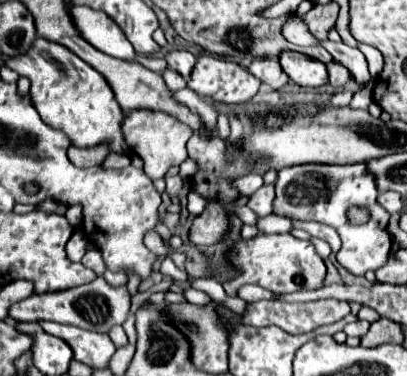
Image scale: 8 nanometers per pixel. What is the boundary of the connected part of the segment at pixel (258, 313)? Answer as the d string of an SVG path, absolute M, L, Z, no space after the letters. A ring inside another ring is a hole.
M269 299L269 301L247 303L247 309L237 323L251 325L251 327L275 325L291 335L301 335L301 333L309 333L321 325L331 325L337 319L343 319L345 315L349 315L349 303L339 301L339 299L319 299L319 301L309 301L309 303L281 303L281 301Z

